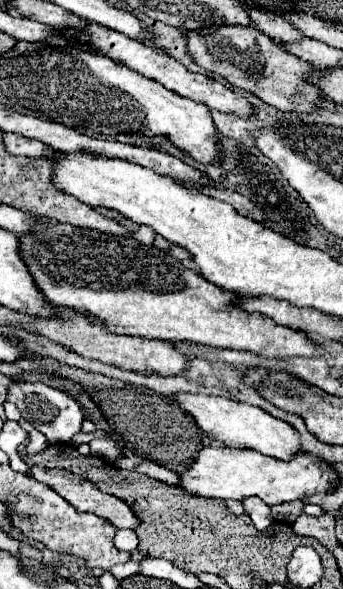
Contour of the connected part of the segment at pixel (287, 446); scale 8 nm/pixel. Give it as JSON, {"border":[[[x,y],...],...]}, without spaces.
{"border":[[[176,394],[176,402],[180,408],[194,418],[194,422],[208,434],[208,438],[222,442],[230,448],[250,448],[260,454],[288,460],[292,454],[300,450],[298,432],[290,428],[286,422],[272,418],[268,412],[262,412],[258,406],[234,402],[222,396],[206,396],[206,394]]]}

